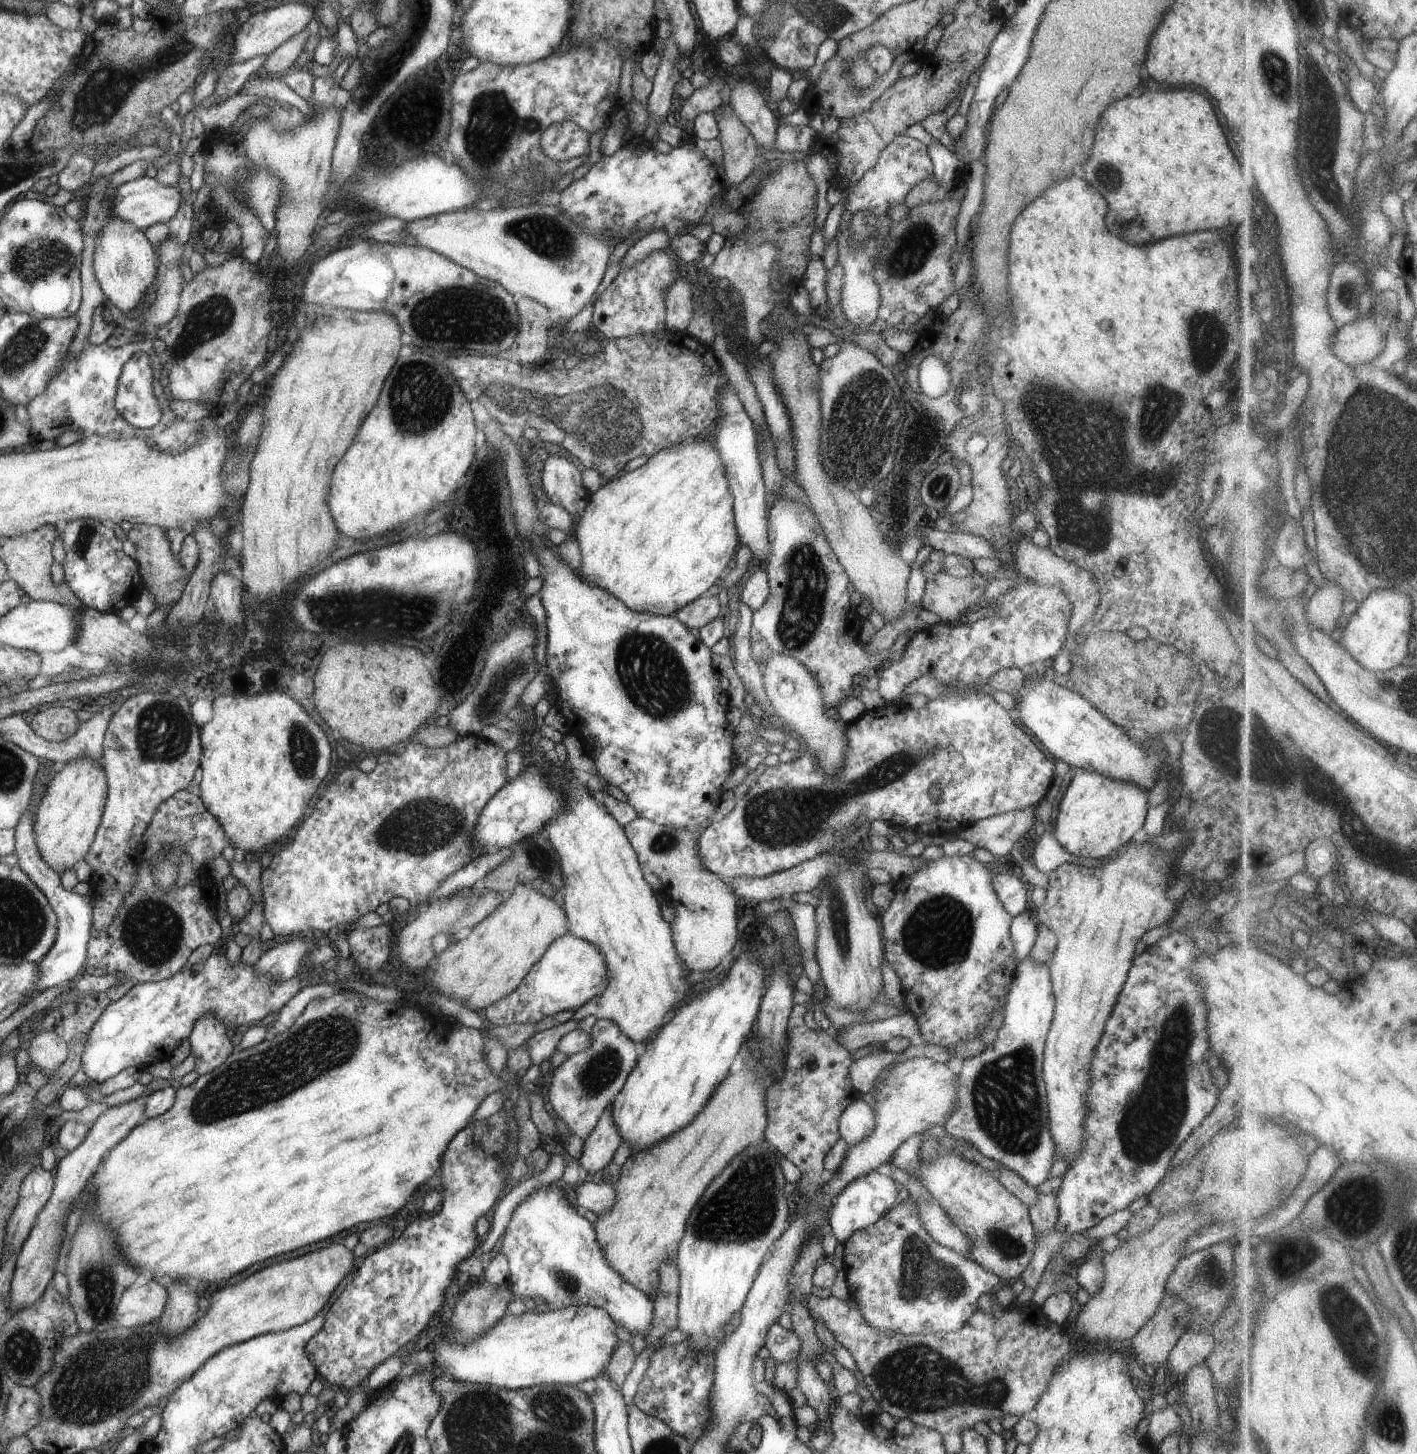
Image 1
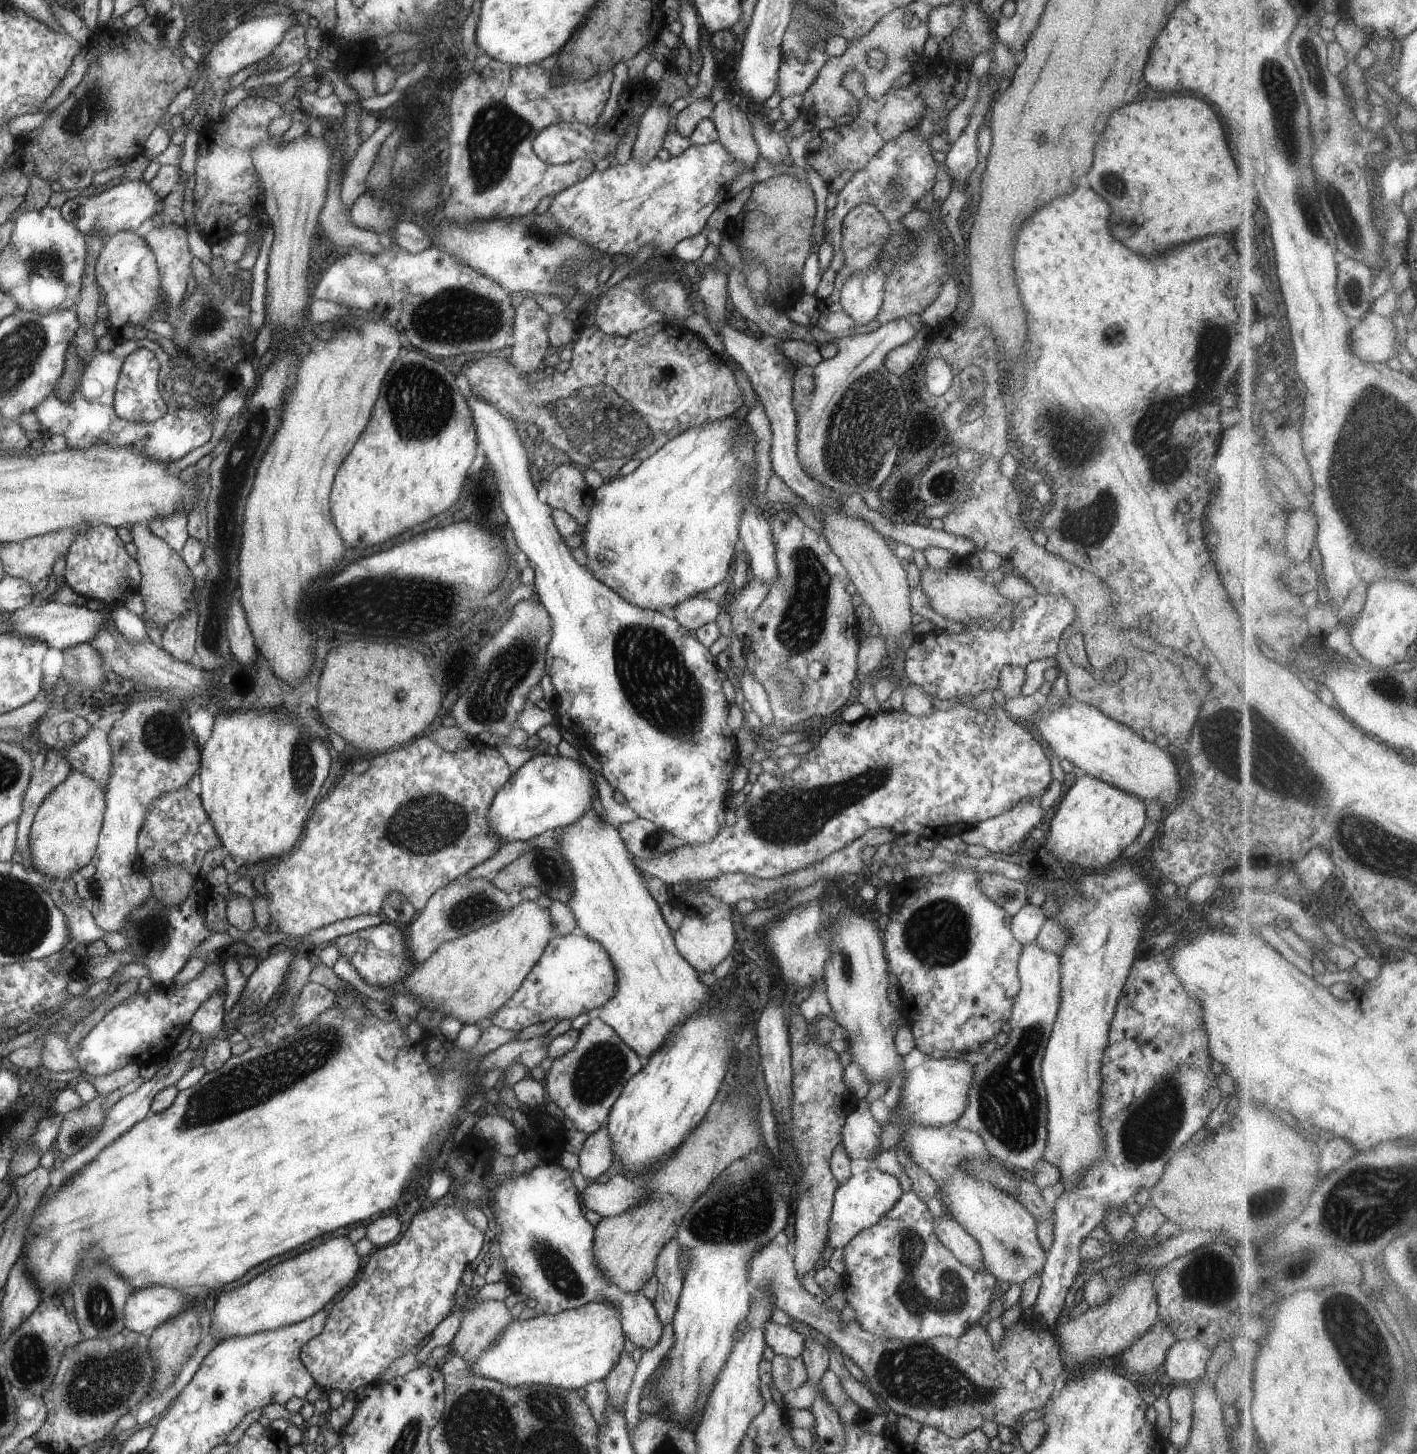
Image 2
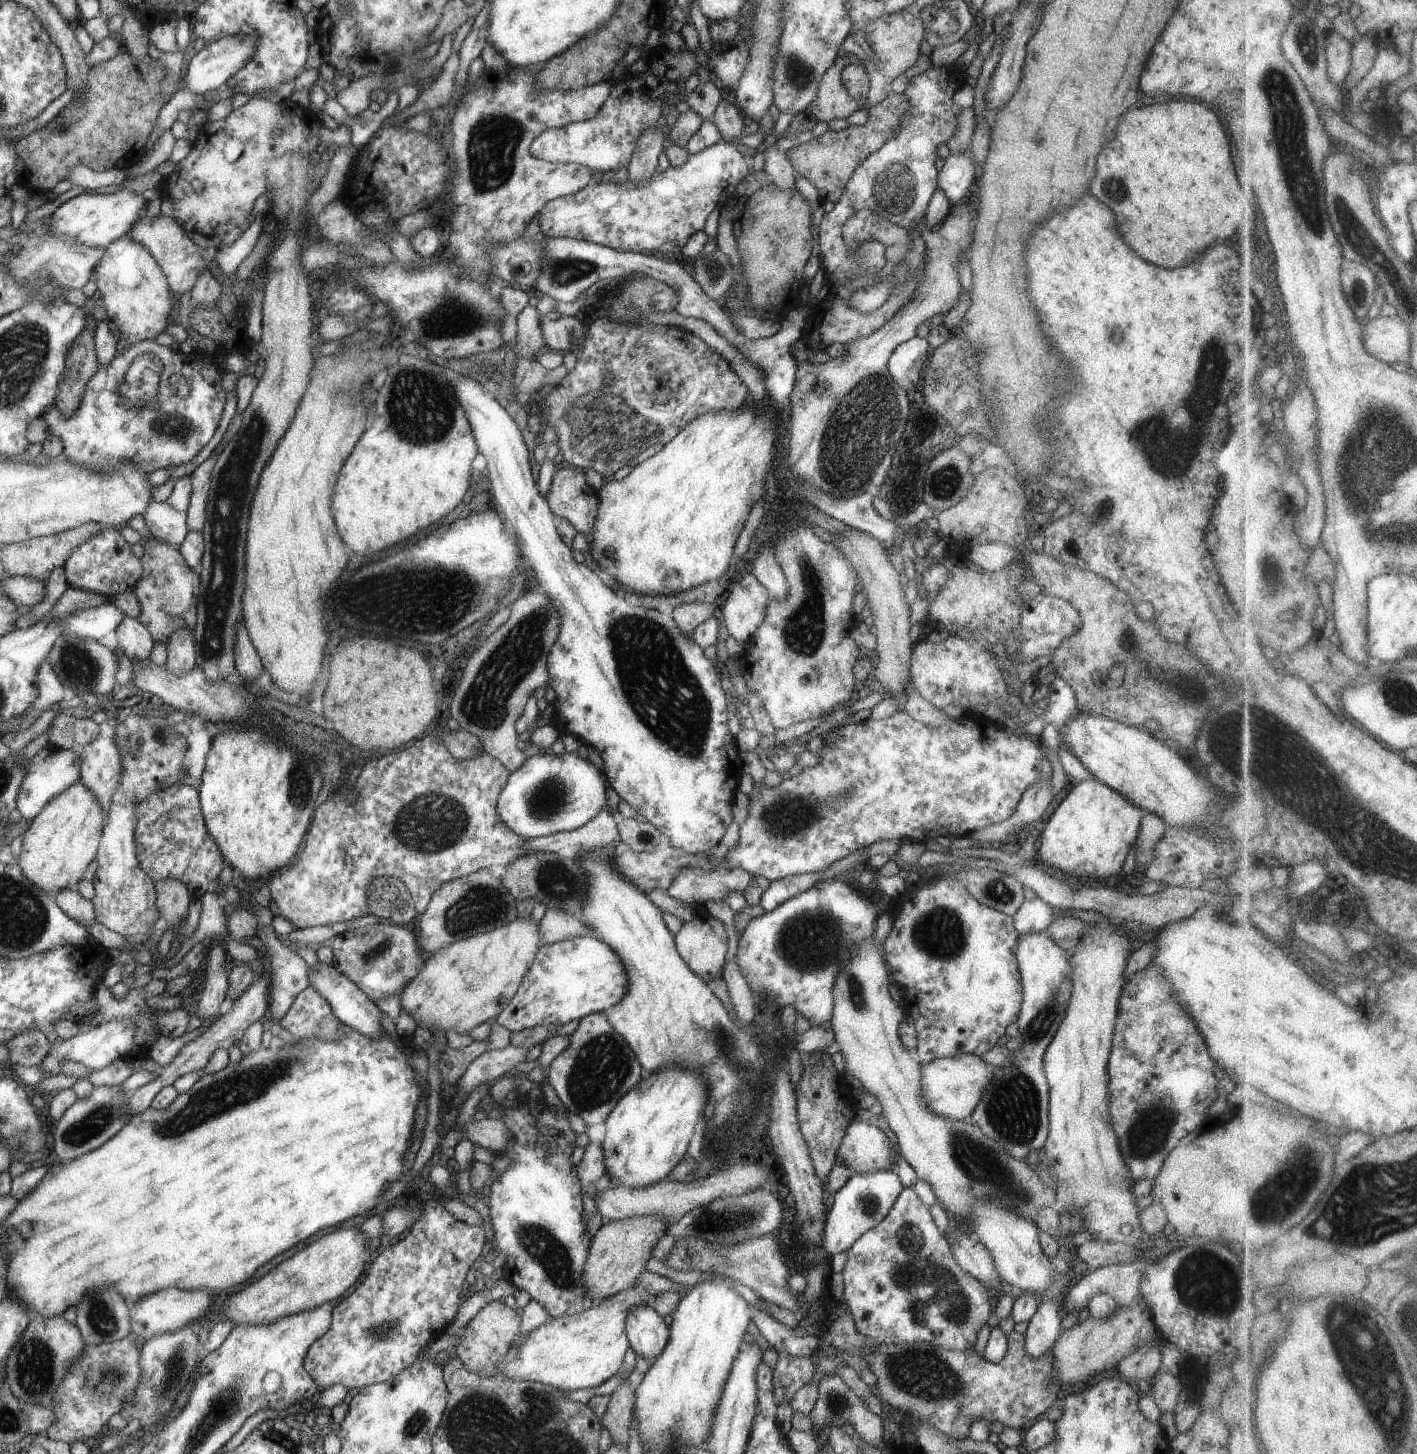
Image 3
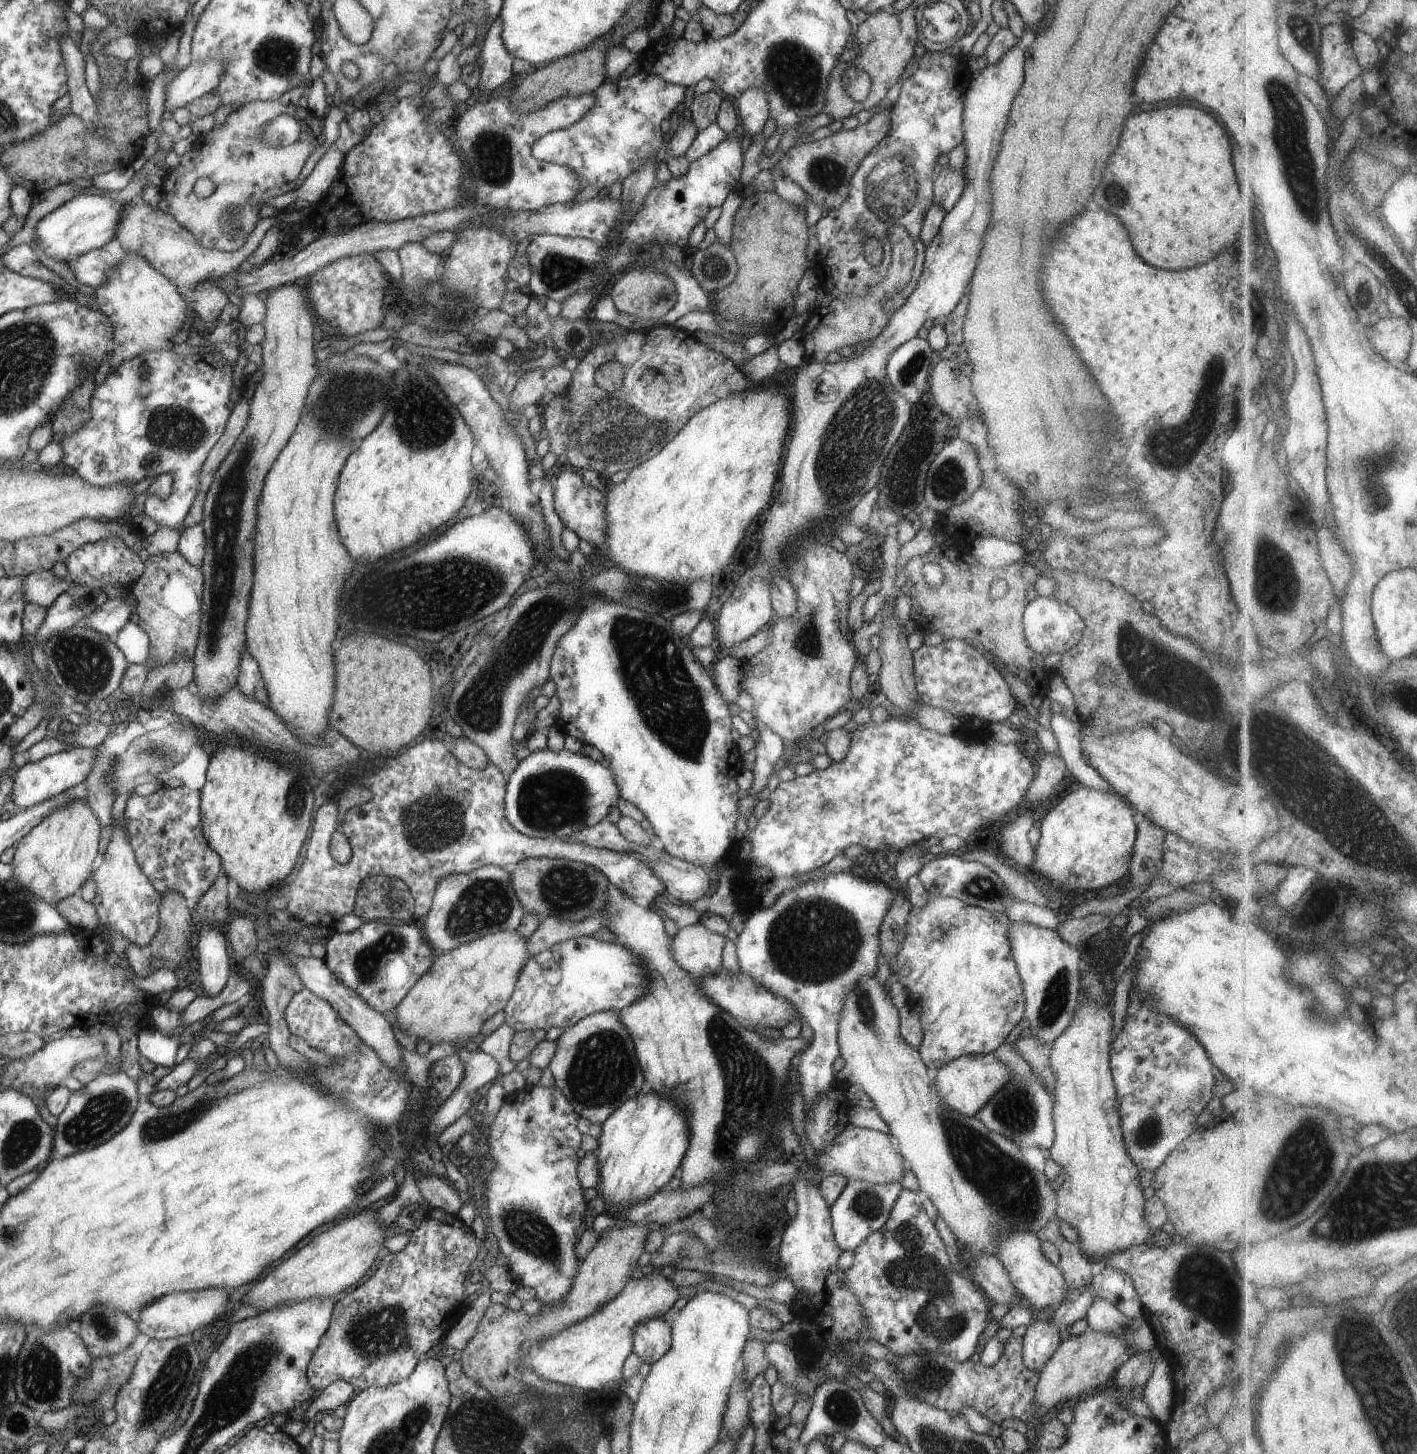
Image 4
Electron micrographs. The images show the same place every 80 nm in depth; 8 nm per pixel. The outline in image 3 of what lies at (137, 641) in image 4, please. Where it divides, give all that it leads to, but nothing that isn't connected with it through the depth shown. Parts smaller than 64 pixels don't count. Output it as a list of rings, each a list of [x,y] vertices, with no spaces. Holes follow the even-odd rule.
[[[124,614],[116,628],[118,649],[132,660],[144,660],[151,655],[154,640],[150,632],[137,620]]]

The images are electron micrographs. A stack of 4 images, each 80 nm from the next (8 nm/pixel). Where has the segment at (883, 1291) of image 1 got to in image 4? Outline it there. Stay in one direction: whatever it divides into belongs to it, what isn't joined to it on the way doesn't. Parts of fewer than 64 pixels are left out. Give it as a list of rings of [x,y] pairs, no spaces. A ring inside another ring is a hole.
[[[903,1189],[881,1230],[870,1234],[854,1250],[854,1262],[844,1272],[846,1284],[858,1298],[870,1338],[888,1347],[890,1356],[938,1352],[958,1362],[969,1360],[979,1345],[979,1336],[990,1322],[990,1304],[984,1292],[965,1274],[954,1270],[950,1254],[918,1192]]]

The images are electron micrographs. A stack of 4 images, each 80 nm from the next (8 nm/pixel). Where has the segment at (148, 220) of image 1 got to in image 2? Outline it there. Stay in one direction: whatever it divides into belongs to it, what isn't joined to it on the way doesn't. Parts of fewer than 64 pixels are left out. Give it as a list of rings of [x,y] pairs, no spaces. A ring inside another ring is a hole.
[[[143,179],[126,181],[124,184],[112,187],[96,196],[76,197],[64,202],[60,208],[66,222],[72,222],[85,236],[102,236],[106,241],[112,234],[123,231],[136,231],[144,221],[162,212],[164,198],[160,198],[150,184]]]

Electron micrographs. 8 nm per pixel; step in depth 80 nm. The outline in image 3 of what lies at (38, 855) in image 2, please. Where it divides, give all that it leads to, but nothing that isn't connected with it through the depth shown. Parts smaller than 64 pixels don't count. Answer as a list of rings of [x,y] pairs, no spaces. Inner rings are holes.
[[[81,781],[72,784],[65,792],[54,796],[32,820],[22,836],[22,852],[16,863],[26,878],[45,892],[56,894],[64,888],[75,888],[96,858],[106,816],[98,798],[94,798],[94,792],[86,784]]]

